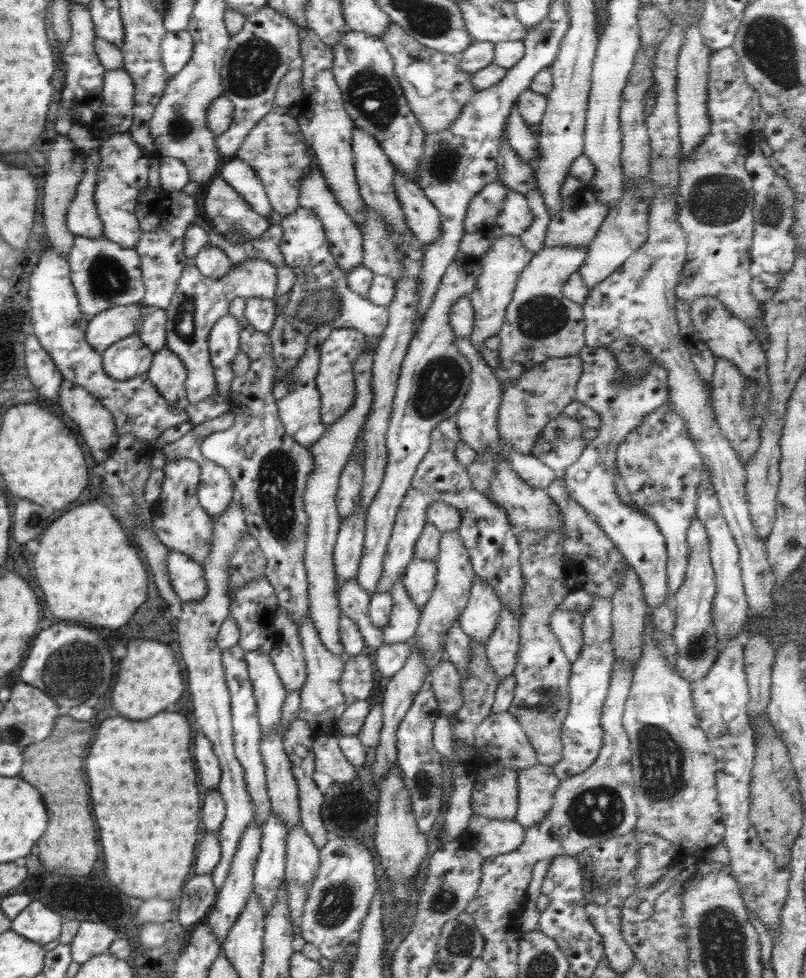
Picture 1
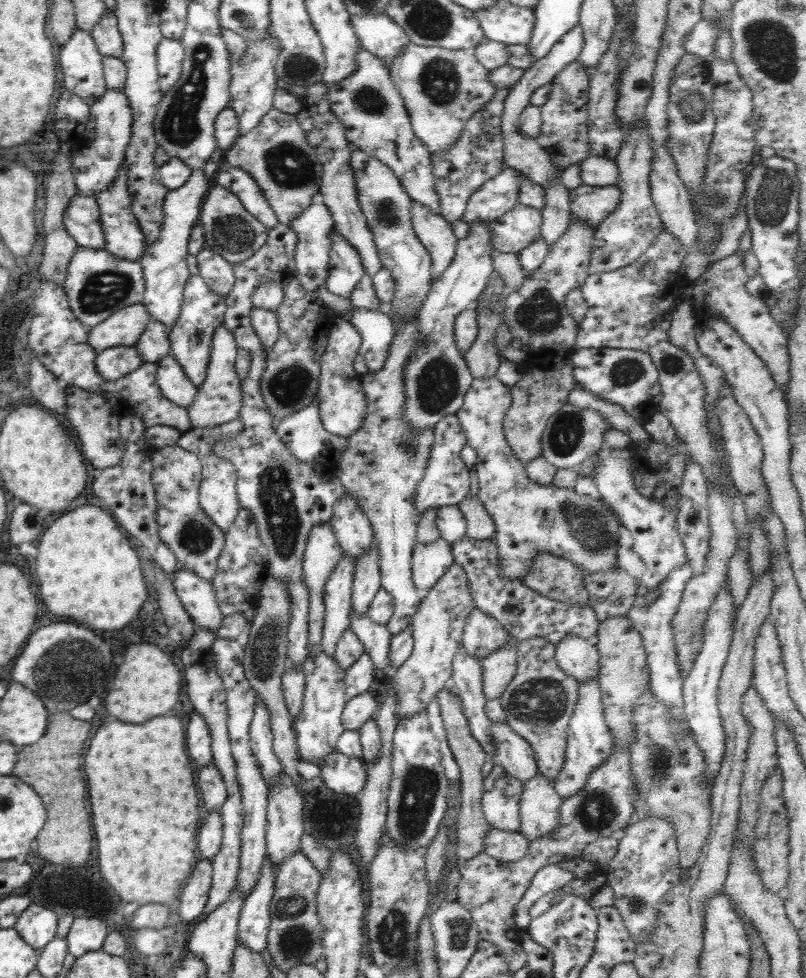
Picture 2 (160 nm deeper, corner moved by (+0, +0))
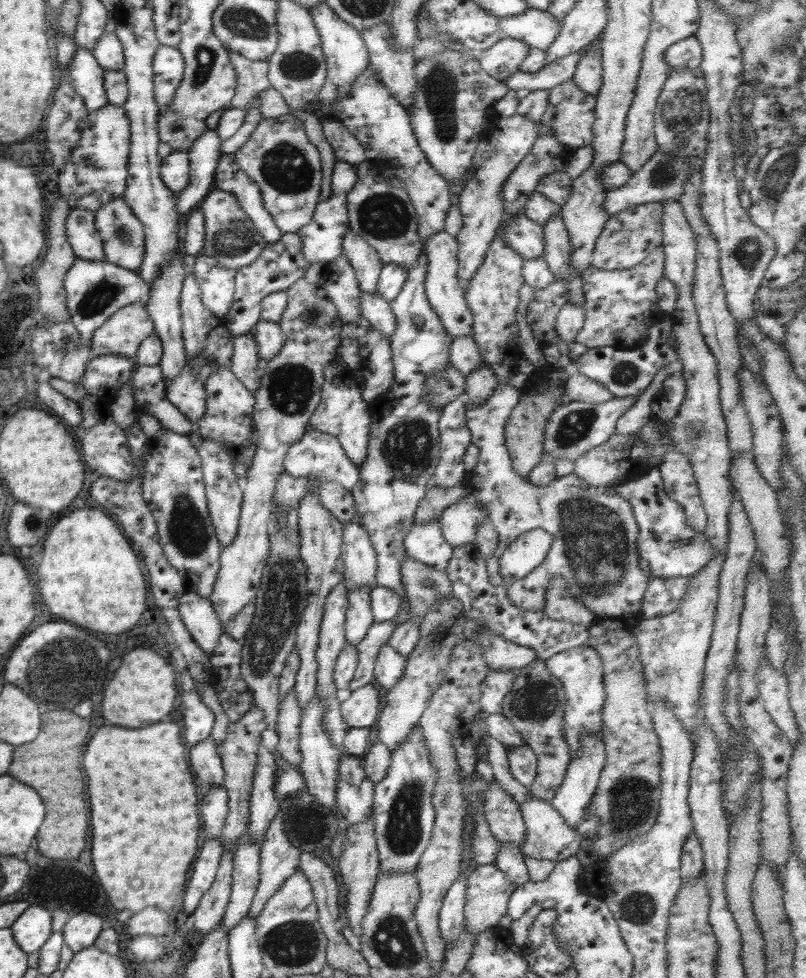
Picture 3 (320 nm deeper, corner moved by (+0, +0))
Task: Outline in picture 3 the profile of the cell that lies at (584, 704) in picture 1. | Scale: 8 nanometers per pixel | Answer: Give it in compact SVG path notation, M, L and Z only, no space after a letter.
M584 733L580 739L580 751L576 755L576 759L570 760L570 765L556 794L551 798L551 805L556 812L564 818L567 826L572 829L578 827L578 823L584 819L584 812L587 810L591 798L596 792L599 783L599 776L602 768L606 763L606 743L602 738L592 735L592 733Z

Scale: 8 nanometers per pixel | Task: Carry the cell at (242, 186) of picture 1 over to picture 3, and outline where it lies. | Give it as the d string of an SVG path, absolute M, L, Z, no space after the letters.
M233 154L221 155L214 180L214 188L234 195L266 244L280 241L282 234L264 207L259 186L239 167Z

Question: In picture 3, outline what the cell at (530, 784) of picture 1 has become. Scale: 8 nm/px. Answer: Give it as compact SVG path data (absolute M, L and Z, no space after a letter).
M529 793L529 797L520 804L520 810L525 823L526 836L525 847L530 849L537 856L542 856L548 860L560 862L571 856L575 856L581 849L583 837L576 834L575 830L566 825L564 818L556 812L550 802L540 800Z

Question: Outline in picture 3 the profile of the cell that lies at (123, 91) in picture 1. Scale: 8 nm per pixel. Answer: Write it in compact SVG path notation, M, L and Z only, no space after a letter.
M110 103L90 112L87 121L81 139L76 148L72 149L70 162L64 165L58 178L58 186L59 193L71 209L96 212L104 204L123 197L126 190L131 122L123 106Z

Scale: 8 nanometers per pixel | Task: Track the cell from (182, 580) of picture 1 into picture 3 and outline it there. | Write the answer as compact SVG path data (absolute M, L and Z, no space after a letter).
M186 590L177 606L193 641L208 655L216 648L220 635L224 632L220 619L206 596Z

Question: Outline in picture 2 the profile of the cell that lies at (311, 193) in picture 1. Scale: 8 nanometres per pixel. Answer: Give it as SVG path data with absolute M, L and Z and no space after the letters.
M332 228L332 247L329 254L330 276L326 280L328 292L349 297L364 277L364 265L358 251Z

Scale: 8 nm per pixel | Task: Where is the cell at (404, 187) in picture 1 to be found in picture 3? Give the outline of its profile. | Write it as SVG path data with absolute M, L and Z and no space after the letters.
M440 231L422 241L426 258L425 293L434 312L440 317L445 332L453 339L473 335L473 314L468 308L465 294L458 284L458 242L456 237Z

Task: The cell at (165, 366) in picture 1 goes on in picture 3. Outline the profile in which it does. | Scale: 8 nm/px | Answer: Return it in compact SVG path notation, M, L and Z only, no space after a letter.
M181 371L178 376L173 376L170 382L166 382L167 399L192 423L196 424L204 416L206 410L206 391L204 383L196 375Z

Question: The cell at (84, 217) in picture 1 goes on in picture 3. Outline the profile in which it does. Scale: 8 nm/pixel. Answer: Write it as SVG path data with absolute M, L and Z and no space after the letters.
M74 208L66 218L65 232L68 243L77 258L86 261L104 261L102 239L96 229L95 212Z

